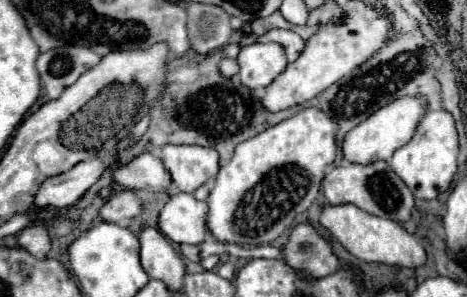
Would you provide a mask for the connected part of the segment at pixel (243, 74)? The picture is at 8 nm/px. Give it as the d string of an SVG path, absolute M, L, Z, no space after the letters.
M257 42L243 46L237 56L237 62L241 66L239 78L243 86L265 88L269 86L269 82L273 82L273 78L277 78L277 74L285 70L287 56L281 44Z

